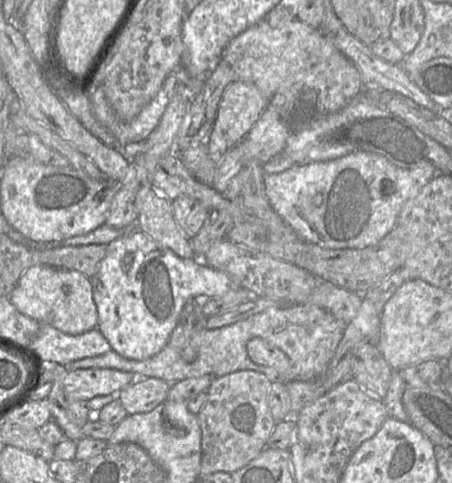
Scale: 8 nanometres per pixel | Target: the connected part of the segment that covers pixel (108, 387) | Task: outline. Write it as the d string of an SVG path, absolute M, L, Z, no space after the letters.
M109 368L69 370L63 380L66 399L88 401L95 396L120 392L135 382L137 375Z

